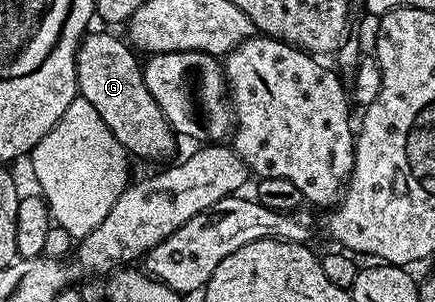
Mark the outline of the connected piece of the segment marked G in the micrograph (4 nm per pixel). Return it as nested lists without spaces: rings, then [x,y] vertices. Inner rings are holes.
[[[102,31],[83,38],[76,57],[78,94],[100,113],[100,121],[112,129],[112,137],[116,137],[135,160],[166,159],[174,151],[176,133],[168,125],[152,93],[148,93],[148,85],[144,85],[139,56],[123,40],[122,43],[116,36],[105,35]]]

